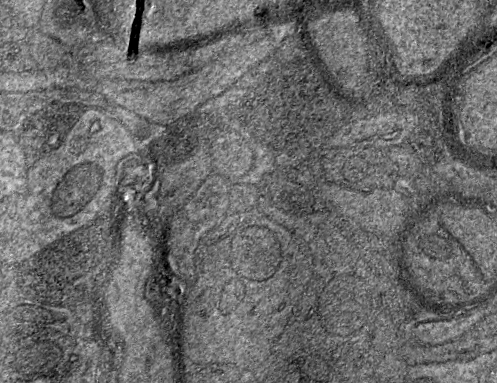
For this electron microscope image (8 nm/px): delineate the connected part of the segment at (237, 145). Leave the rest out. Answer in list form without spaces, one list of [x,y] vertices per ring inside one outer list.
[[[225,131],[211,141],[213,173],[228,179],[245,175],[253,166],[254,153],[241,135]]]

